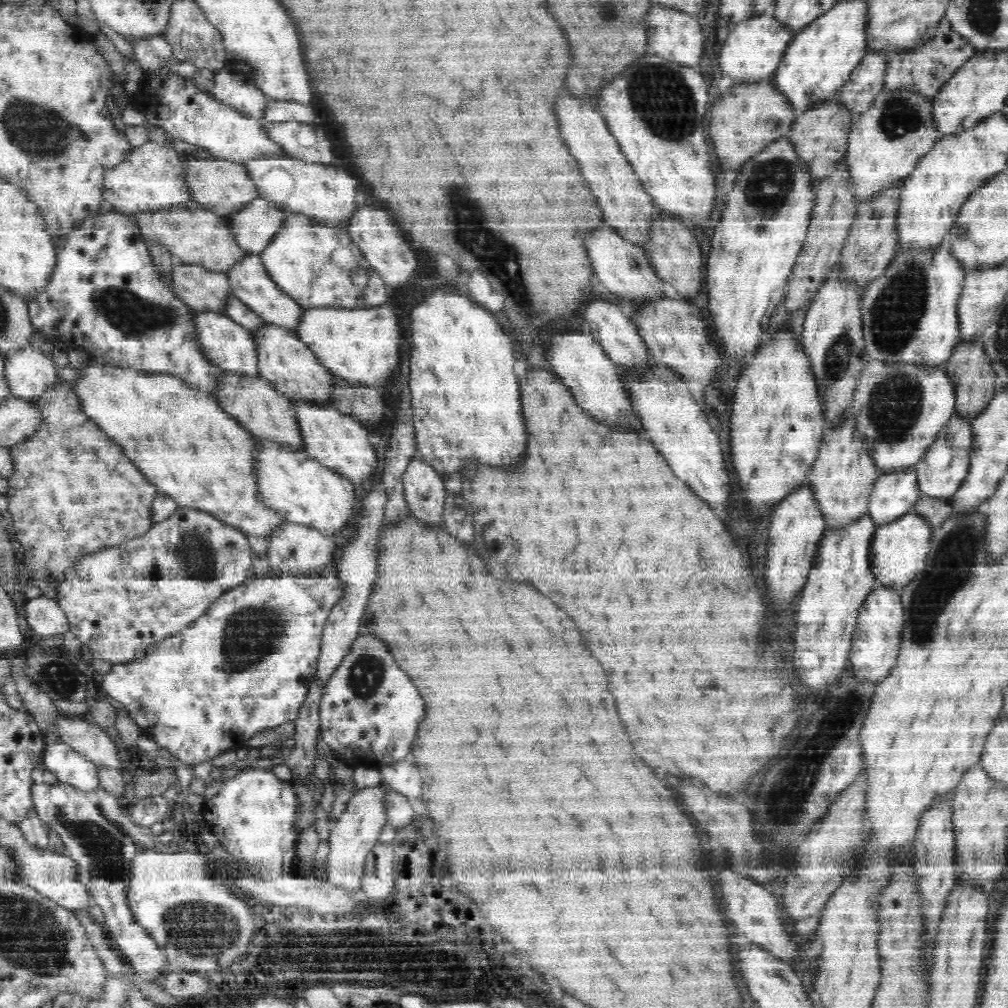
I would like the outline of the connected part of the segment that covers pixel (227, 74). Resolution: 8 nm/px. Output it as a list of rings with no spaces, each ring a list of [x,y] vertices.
[[[228,68],[216,70],[213,96],[245,115],[260,119],[268,99],[252,81]]]

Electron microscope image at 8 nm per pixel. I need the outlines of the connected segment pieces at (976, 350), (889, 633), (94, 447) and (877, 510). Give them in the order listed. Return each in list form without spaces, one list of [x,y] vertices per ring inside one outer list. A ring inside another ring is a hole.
[[[979,337],[960,340],[946,361],[946,367],[950,372],[950,377],[954,379],[956,385],[956,408],[959,414],[964,414],[970,418],[976,418],[980,410],[986,408],[986,404],[997,392],[999,383],[996,371],[994,371],[991,356],[986,352],[985,346]]]
[[[878,583],[870,591],[870,594],[867,594],[866,600],[862,602],[857,616],[856,628],[853,630],[849,660],[855,674],[863,680],[867,678],[867,680],[879,682],[890,672],[890,668],[896,662],[898,646],[902,642],[900,630],[903,628],[904,619],[905,610],[900,590],[894,586]],[[888,638],[894,638],[894,640],[888,640]]]
[[[61,381],[52,389],[48,389],[46,393],[42,394],[41,397],[36,398],[37,405],[41,406],[44,424],[42,428],[38,430],[34,436],[29,437],[26,441],[22,441],[17,445],[17,451],[12,454],[14,456],[15,470],[10,478],[9,491],[7,492],[8,507],[7,510],[12,514],[14,519],[13,530],[16,533],[18,542],[24,548],[25,565],[29,572],[30,581],[42,581],[42,584],[47,584],[42,578],[44,578],[44,572],[53,574],[53,585],[62,582],[64,578],[64,570],[68,566],[72,566],[78,558],[82,558],[84,554],[90,554],[90,552],[96,552],[96,550],[102,550],[108,546],[114,546],[121,542],[126,542],[131,538],[142,536],[152,525],[154,525],[154,515],[152,514],[152,500],[156,498],[156,486],[152,486],[144,474],[122,454],[122,446],[109,437],[109,434],[102,430],[97,422],[90,418],[83,409],[83,403],[81,398],[75,389],[75,384],[67,381]]]
[[[913,466],[882,472],[870,493],[868,513],[879,525],[886,524],[910,510],[918,502],[920,490]]]

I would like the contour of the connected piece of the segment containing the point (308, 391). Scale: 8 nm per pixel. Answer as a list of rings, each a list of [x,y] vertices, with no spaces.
[[[269,324],[256,339],[261,378],[294,402],[322,407],[333,404],[337,376],[319,361],[315,352],[296,333]]]

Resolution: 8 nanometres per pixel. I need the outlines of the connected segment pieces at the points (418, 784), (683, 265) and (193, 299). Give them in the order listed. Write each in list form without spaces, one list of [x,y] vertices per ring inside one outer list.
[[[402,760],[381,769],[383,781],[390,786],[393,792],[397,792],[407,798],[422,800],[422,776],[420,768],[408,760]]]
[[[659,213],[654,231],[657,232],[657,240],[648,244],[648,248],[646,248],[651,266],[683,299],[688,300],[698,296],[704,286],[704,276],[702,276],[704,258],[702,258],[699,239],[692,234],[692,227],[672,218],[672,216]]]
[[[175,263],[172,269],[171,278],[174,280],[175,291],[180,299],[199,313],[212,313],[226,315],[230,300],[234,300],[233,288],[231,287],[230,276],[226,273],[208,271],[202,266],[194,264]]]

